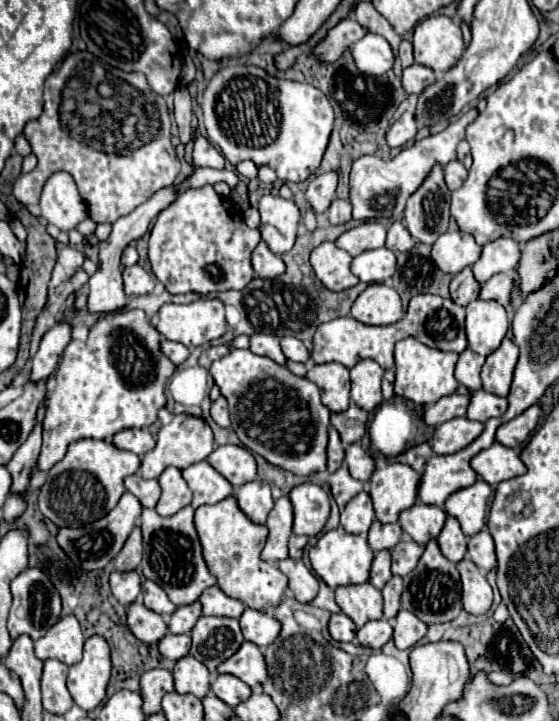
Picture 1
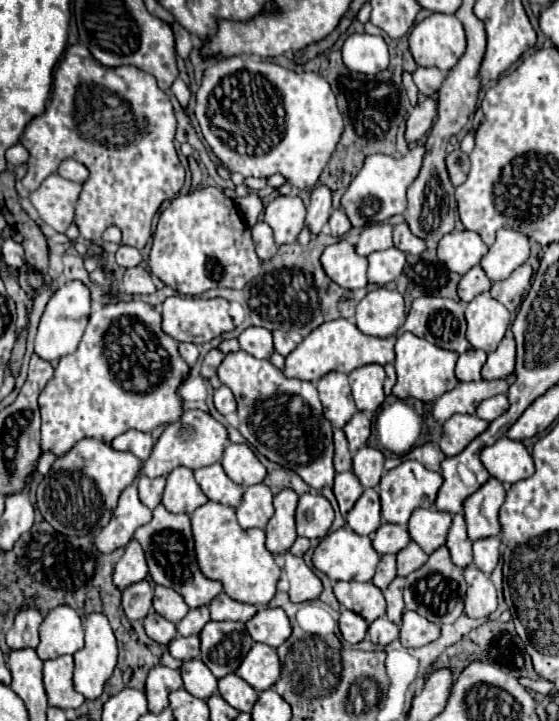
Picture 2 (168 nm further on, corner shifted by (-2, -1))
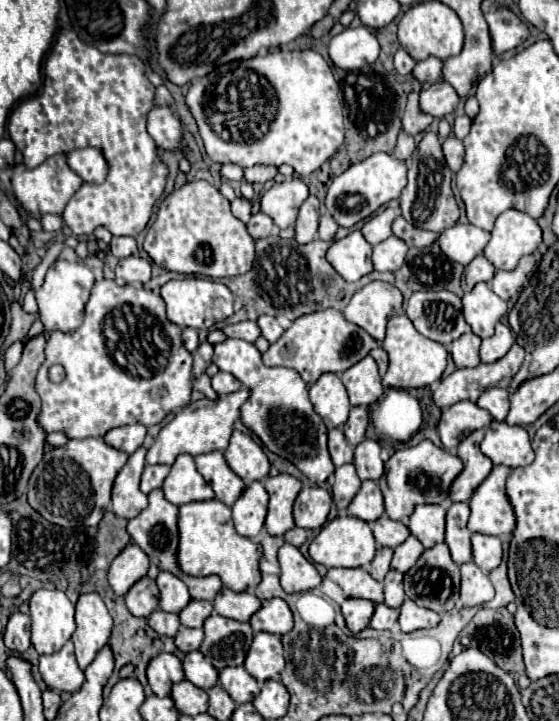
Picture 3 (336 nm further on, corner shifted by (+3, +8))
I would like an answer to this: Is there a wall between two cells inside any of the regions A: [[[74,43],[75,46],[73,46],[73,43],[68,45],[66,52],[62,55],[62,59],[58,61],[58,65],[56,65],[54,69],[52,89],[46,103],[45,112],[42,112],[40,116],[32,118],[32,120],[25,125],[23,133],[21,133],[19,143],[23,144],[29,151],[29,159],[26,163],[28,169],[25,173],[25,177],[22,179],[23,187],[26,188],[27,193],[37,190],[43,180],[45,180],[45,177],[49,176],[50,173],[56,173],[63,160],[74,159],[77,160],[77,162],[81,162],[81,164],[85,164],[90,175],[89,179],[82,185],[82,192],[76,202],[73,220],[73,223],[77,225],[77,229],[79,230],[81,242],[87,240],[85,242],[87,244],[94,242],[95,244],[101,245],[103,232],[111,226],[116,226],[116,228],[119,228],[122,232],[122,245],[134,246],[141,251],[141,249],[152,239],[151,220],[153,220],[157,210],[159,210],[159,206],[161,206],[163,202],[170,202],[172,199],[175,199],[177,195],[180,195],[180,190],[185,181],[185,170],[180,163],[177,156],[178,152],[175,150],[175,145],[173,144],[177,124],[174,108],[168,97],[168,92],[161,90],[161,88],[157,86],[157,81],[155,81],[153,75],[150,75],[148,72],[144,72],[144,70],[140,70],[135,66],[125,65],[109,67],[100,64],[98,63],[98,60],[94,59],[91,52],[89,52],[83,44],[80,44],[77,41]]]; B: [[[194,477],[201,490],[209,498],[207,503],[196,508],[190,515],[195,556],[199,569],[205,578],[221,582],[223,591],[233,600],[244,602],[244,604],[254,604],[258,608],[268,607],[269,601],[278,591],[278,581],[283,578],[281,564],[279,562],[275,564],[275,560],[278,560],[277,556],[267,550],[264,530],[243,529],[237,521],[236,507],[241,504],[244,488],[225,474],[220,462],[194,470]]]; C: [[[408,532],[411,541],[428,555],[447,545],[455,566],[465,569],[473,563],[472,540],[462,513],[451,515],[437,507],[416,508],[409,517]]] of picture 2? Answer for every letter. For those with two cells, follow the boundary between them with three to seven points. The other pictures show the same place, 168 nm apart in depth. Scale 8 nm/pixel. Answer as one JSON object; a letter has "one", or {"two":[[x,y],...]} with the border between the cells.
{"A":"one","B":{"two":[[209,501],[216,501],[235,508]]},"C":{"two":[[453,515],[445,538],[446,544]]}}

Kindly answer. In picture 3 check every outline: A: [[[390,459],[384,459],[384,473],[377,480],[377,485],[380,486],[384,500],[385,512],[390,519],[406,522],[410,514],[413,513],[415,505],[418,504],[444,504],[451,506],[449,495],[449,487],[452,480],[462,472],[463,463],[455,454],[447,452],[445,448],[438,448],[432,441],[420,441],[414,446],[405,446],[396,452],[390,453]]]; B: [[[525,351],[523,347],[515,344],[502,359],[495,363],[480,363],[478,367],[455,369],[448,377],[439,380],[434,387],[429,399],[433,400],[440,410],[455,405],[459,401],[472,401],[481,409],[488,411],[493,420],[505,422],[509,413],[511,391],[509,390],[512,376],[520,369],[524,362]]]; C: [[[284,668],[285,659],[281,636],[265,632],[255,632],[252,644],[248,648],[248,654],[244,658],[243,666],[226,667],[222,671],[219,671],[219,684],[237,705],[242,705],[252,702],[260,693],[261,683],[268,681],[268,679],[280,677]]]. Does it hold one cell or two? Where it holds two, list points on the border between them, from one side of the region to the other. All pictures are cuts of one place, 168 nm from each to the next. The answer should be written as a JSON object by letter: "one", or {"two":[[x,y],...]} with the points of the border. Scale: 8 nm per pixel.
{"A":"one","B":{"two":[[508,388],[500,386],[490,387],[476,401]]},"C":{"two":[[243,665],[243,668],[260,684]]}}

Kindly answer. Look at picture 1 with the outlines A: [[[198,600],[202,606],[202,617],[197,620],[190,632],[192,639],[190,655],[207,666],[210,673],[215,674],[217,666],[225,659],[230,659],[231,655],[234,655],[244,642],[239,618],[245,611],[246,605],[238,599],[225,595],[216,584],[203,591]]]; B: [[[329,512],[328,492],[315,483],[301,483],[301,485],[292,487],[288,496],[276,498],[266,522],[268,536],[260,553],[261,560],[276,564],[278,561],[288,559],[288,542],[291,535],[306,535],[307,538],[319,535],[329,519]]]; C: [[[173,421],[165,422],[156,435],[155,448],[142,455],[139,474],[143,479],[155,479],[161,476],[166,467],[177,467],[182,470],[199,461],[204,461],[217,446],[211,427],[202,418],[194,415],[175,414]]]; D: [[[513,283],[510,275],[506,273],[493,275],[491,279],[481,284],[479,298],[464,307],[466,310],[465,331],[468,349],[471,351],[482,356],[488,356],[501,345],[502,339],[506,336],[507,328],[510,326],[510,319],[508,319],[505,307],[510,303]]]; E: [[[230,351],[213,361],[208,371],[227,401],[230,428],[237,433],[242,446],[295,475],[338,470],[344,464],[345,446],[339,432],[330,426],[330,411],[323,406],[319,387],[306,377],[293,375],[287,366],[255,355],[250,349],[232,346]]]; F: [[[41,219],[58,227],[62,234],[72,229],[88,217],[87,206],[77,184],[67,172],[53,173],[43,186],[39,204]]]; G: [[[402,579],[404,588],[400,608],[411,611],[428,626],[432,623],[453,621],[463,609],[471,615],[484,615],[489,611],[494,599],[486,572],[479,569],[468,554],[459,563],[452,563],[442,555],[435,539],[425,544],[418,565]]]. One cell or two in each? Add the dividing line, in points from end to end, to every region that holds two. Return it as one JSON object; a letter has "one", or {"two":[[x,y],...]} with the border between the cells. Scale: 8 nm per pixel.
{"A":{"two":[[202,615],[231,616],[238,620]]},"B":{"two":[[288,495],[293,515],[293,533]]},"C":"one","D":{"two":[[479,298],[494,300],[504,308]]},"E":{"two":[[330,426],[327,429],[327,444],[325,448],[326,469]]},"F":"one","G":{"two":[[456,564],[461,585],[462,609]]}}

